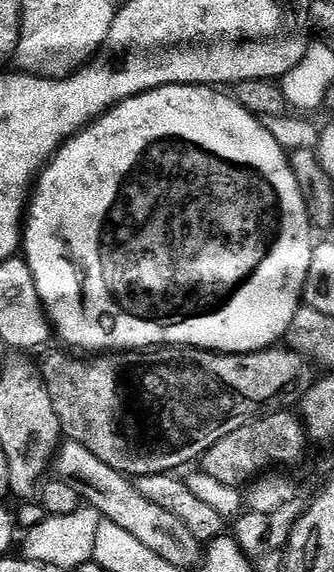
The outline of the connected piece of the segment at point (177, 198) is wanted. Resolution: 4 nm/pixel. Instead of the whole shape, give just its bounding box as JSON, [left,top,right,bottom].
[21,85,317,353]

